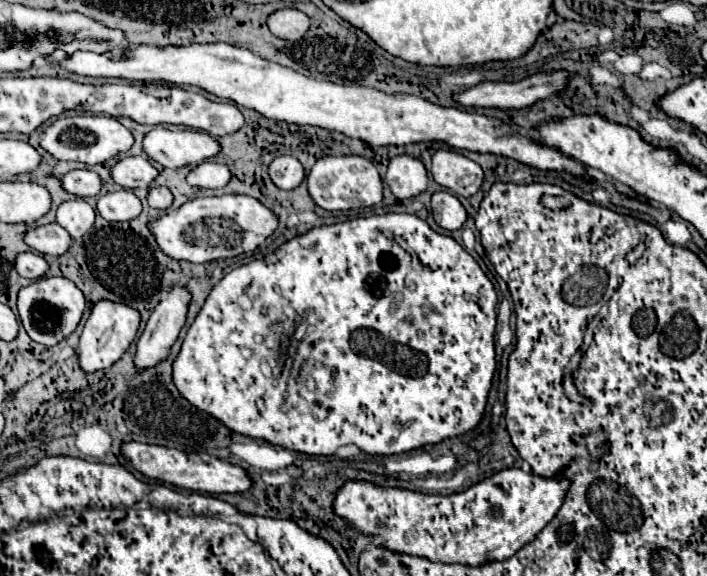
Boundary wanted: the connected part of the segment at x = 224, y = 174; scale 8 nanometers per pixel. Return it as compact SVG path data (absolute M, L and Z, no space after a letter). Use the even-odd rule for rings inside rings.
M204 161L188 173L186 181L188 181L188 185L202 187L202 189L220 189L230 181L230 171L222 163Z

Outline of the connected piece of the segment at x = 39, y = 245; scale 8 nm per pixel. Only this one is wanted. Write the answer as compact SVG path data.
M48 223L36 229L28 229L24 243L44 255L62 255L70 247L70 235L58 223Z

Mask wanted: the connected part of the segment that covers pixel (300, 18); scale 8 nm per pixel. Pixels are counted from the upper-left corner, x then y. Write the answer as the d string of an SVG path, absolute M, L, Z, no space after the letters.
M280 9L268 17L270 31L286 41L298 41L310 27L310 17L298 9Z

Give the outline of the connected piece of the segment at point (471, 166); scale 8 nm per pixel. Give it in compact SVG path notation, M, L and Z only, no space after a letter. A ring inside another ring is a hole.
M440 149L434 153L432 175L438 185L462 197L472 197L482 185L480 165L448 149Z

